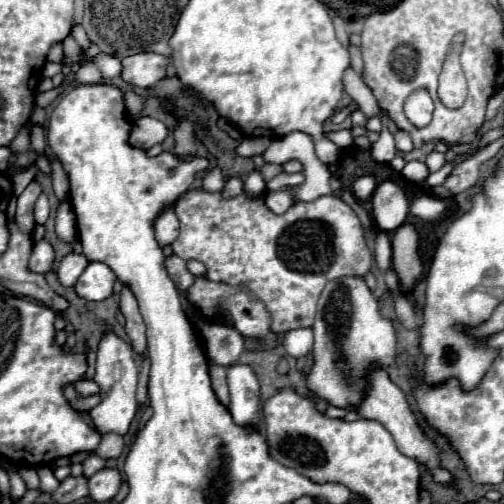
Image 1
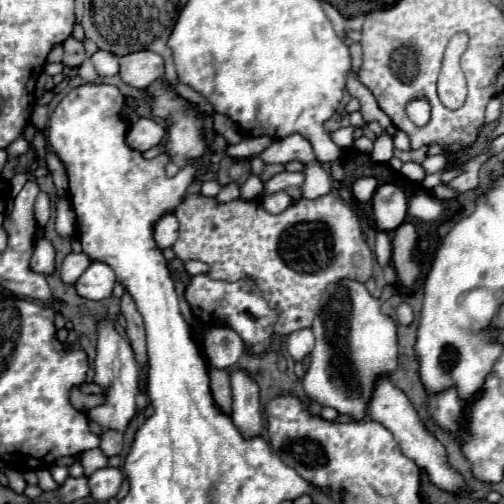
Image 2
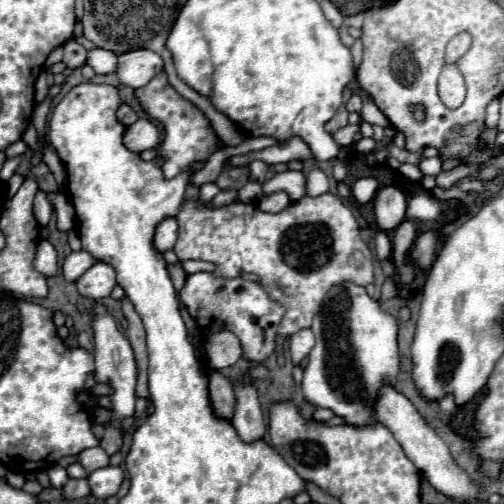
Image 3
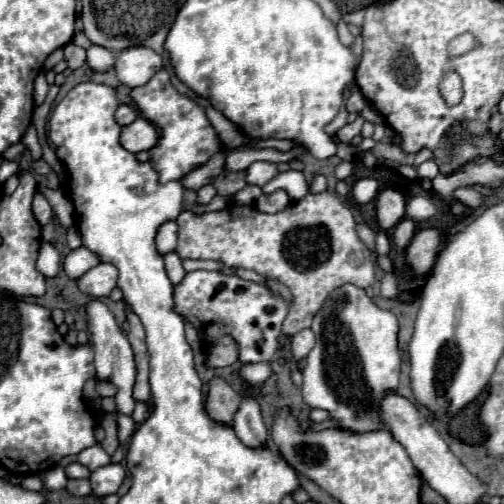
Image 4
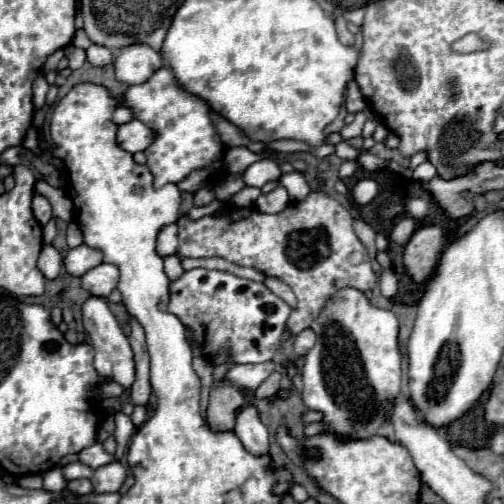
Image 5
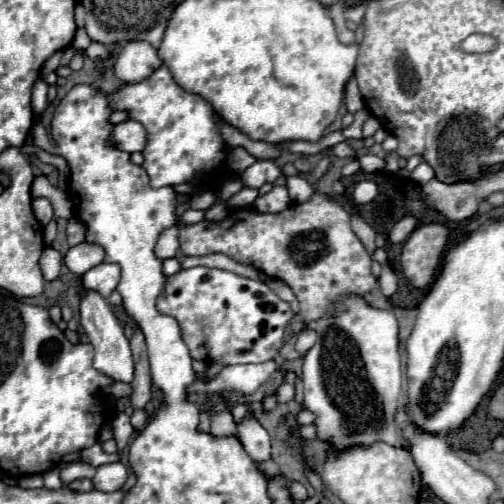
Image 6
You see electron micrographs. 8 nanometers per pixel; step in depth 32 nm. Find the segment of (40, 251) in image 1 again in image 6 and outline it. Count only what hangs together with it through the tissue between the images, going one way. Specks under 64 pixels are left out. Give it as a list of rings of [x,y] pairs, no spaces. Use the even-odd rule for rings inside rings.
[[[46,248],[40,258],[40,268],[42,268],[44,278],[56,280],[60,274],[60,266],[62,266],[62,256],[54,248]]]

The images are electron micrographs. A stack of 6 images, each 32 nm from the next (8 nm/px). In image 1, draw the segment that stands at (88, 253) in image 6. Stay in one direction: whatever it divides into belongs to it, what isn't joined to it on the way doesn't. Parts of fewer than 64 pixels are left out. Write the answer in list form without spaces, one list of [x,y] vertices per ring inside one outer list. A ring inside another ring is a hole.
[[[68,254],[62,258],[60,268],[58,268],[58,280],[62,282],[62,286],[74,286],[78,276],[84,272],[84,268],[88,266],[88,260],[84,254]]]

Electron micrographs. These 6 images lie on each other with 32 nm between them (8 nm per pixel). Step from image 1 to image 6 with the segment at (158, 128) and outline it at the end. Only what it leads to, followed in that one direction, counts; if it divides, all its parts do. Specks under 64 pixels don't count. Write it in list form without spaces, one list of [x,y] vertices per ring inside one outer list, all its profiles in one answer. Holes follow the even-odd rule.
[[[124,120],[114,126],[112,136],[110,136],[110,144],[128,152],[128,154],[140,152],[146,146],[146,130],[140,122]]]

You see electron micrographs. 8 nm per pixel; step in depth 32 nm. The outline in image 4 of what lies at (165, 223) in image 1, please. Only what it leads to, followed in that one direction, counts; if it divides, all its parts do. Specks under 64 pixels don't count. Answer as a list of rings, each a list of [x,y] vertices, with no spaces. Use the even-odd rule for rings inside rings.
[[[166,222],[166,224],[162,224],[160,226],[160,230],[158,230],[158,234],[156,234],[156,248],[158,248],[158,252],[164,256],[164,254],[168,254],[168,252],[174,252],[174,248],[176,248],[176,232],[178,232],[178,226],[176,226],[176,222]]]

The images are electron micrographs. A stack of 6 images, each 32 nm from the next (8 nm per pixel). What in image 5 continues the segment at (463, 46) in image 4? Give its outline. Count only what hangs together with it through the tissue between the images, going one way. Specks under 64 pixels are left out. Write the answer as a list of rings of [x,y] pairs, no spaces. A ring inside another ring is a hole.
[[[468,34],[454,44],[454,50],[458,50],[458,52],[462,52],[462,50],[482,50],[482,48],[488,48],[488,42],[486,40],[482,42],[482,38],[478,38],[476,34]]]

